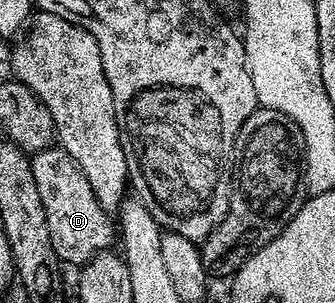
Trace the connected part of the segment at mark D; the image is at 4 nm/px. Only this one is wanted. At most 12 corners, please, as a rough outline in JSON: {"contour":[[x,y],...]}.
{"contour":[[60,145],[29,164],[51,249],[84,265],[115,243],[115,223]]}

